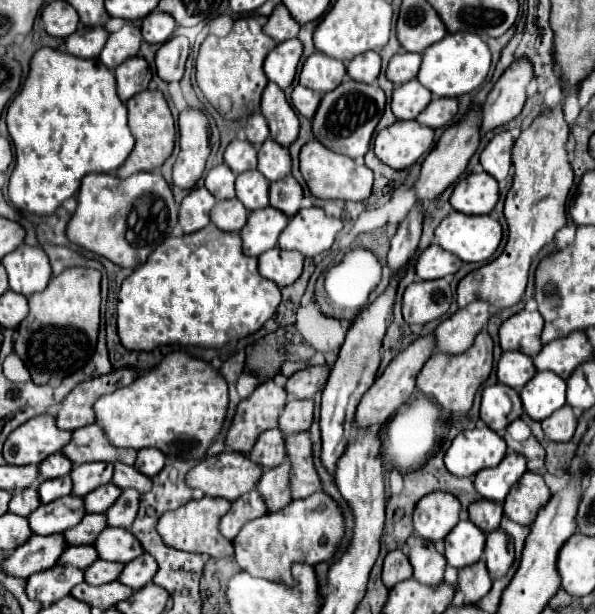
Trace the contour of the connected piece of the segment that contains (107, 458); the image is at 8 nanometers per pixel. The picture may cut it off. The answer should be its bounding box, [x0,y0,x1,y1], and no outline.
[62,423,136,465]

